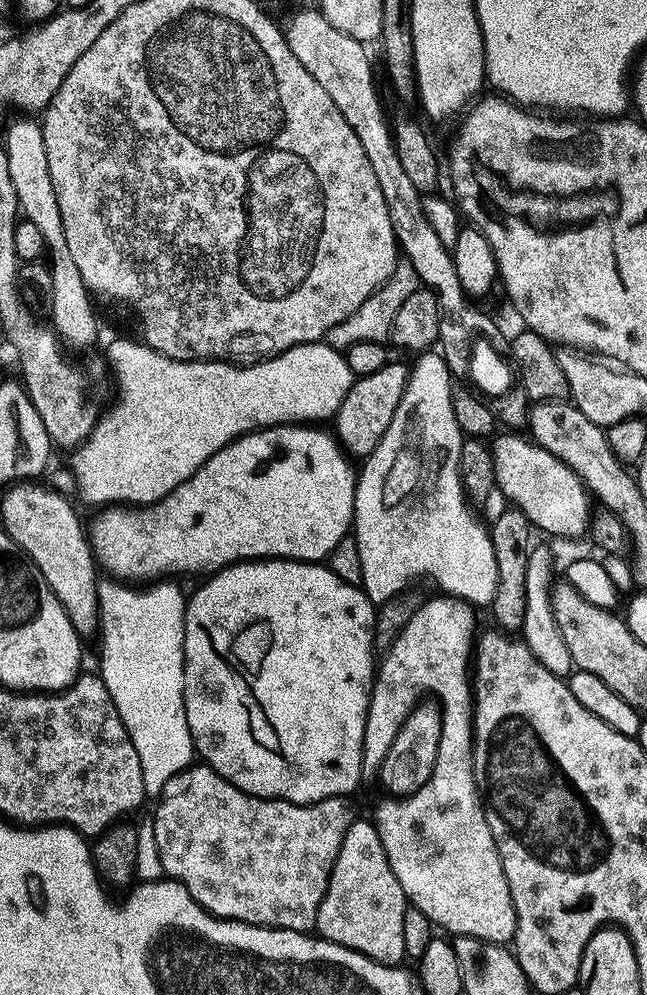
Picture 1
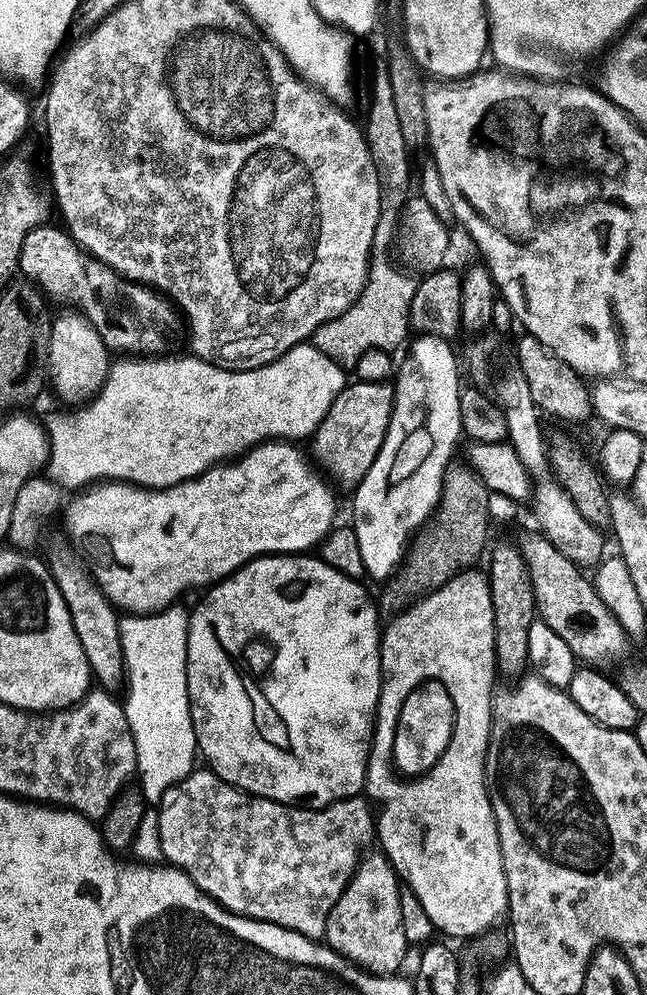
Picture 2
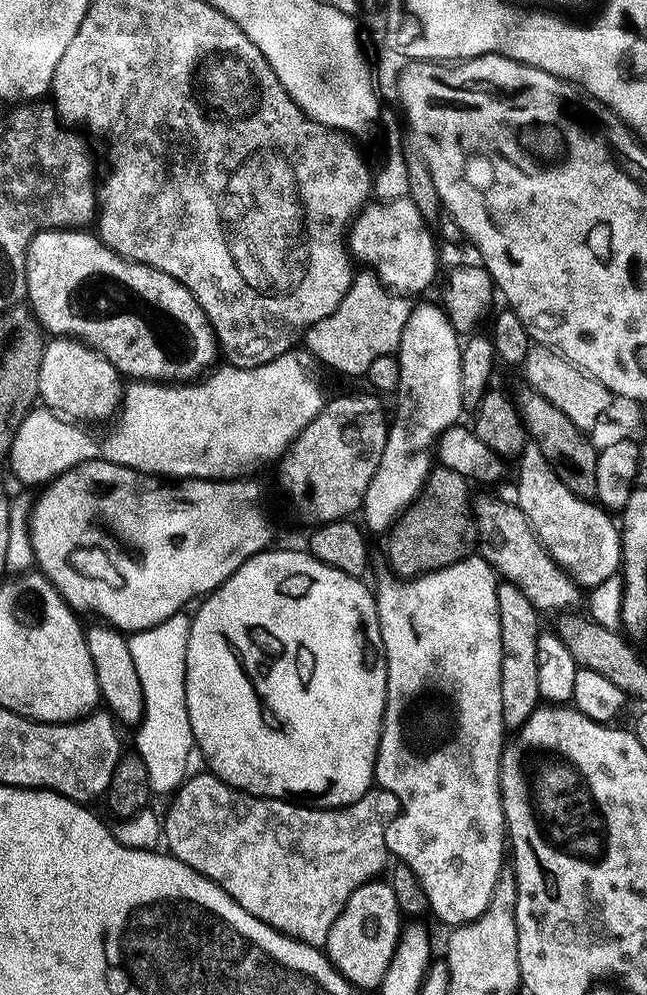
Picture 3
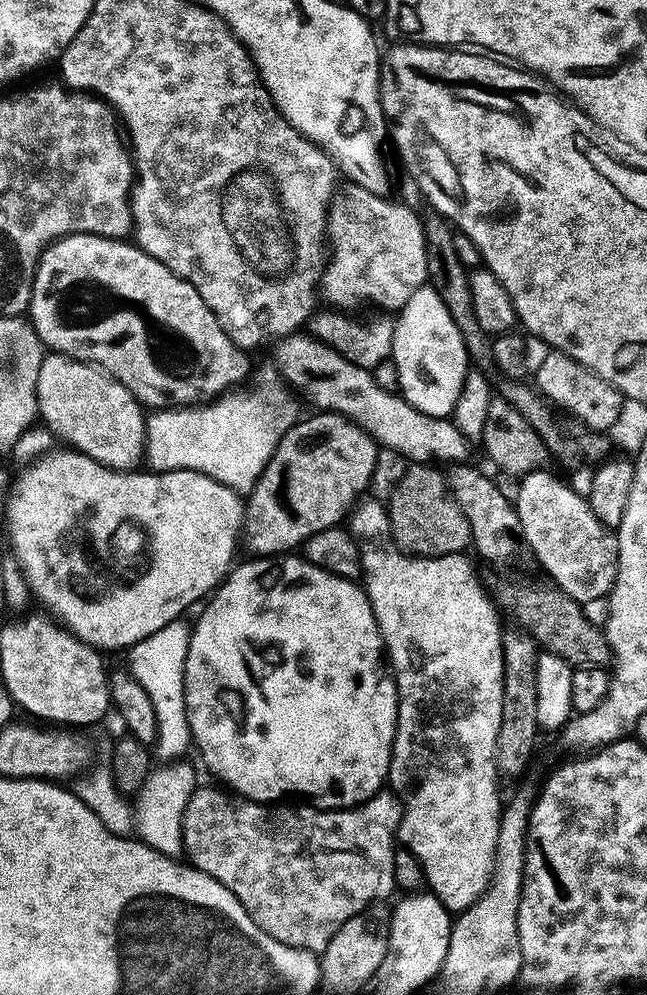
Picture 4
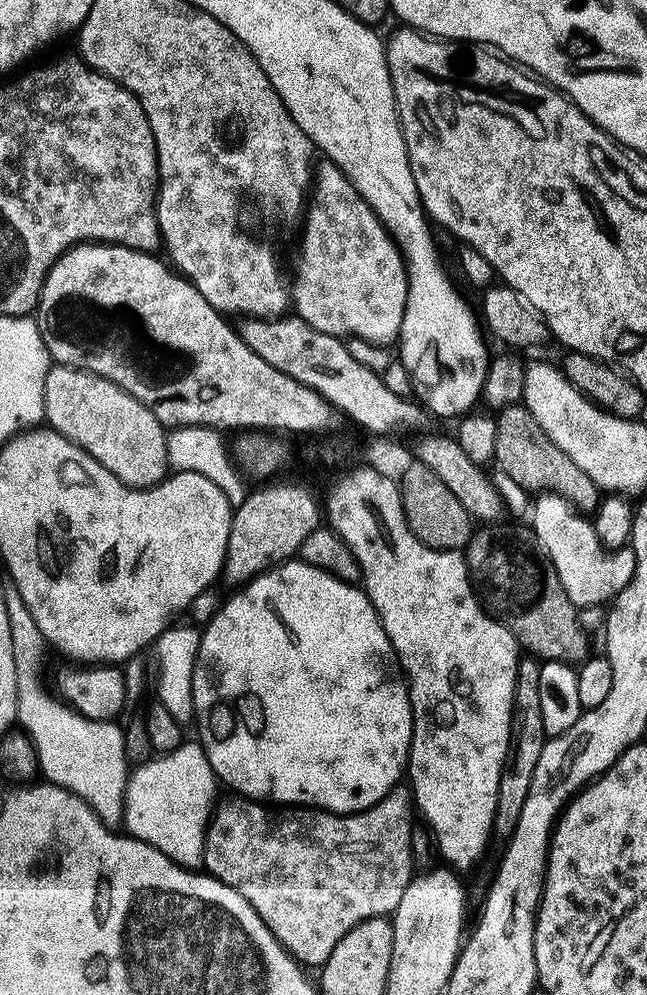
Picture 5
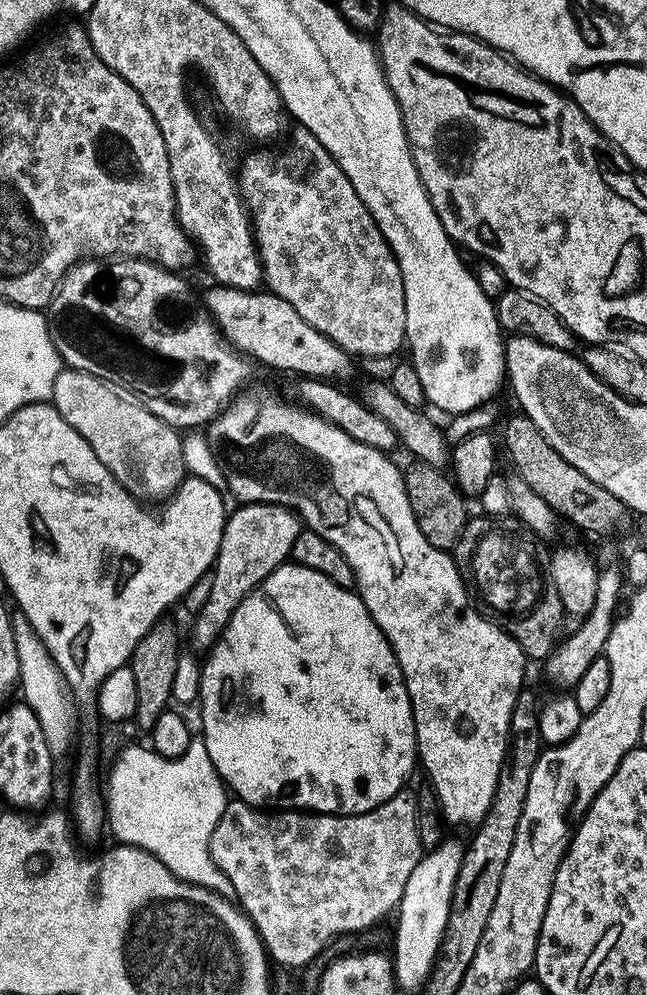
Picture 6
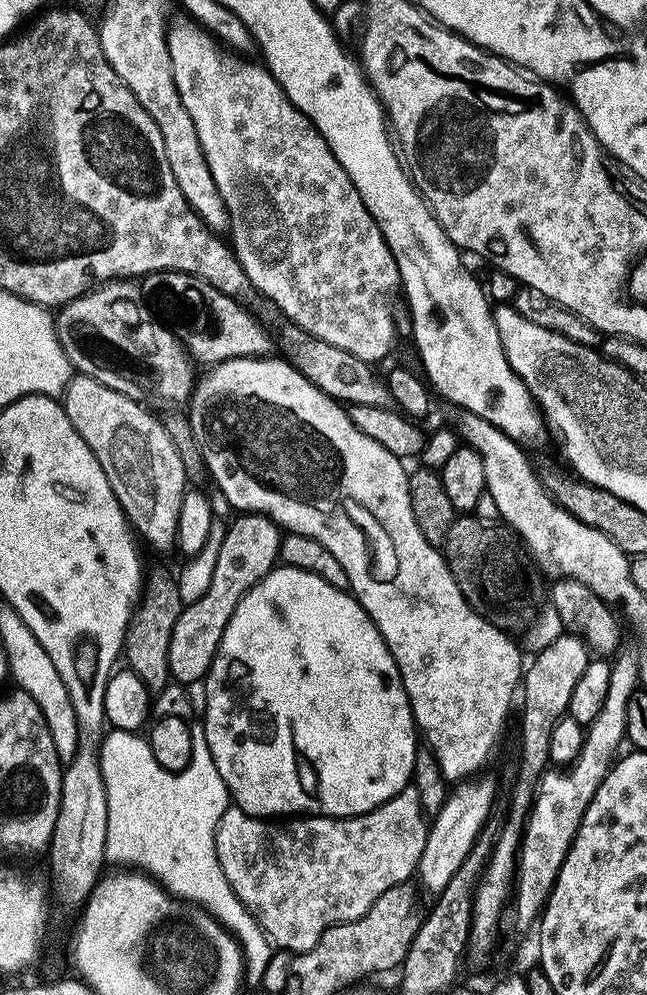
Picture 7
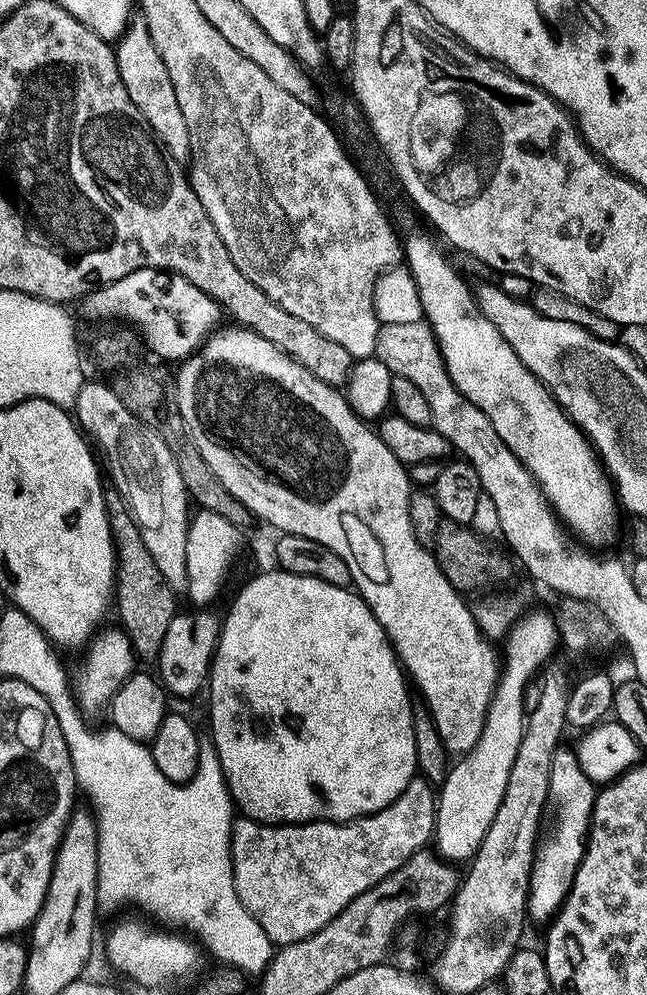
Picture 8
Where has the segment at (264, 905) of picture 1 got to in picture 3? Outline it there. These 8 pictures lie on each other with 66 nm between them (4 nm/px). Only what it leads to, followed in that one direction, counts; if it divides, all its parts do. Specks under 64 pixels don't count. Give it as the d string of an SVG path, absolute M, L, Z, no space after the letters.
M203 774L204 776L193 775L185 783L179 792L175 793L171 801L172 809L168 812L168 817L163 817L163 839L166 841L167 851L181 860L186 866L190 866L199 876L205 876L207 880L213 880L222 891L230 894L246 914L258 918L266 926L270 926L275 932L280 932L288 936L291 940L301 940L302 943L308 944L312 948L323 949L330 938L330 930L334 930L334 922L342 914L342 910L348 905L353 894L359 888L379 881L384 872L384 867L390 861L390 853L386 846L386 830L390 825L400 817L400 800L394 794L383 790L373 790L367 796L363 796L356 804L351 804L348 808L314 808L311 806L301 806L296 802L287 800L262 800L259 796L251 796L249 792L239 792L236 788L224 784L217 776Z

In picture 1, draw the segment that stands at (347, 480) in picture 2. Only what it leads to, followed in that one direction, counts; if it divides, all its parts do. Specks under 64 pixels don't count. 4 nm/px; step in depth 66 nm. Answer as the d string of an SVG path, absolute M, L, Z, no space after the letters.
M390 362L382 370L378 370L378 374L359 377L350 394L346 394L346 402L342 402L334 417L334 435L349 457L363 462L376 453L382 438L386 438L386 430L390 430L390 422L394 422L398 406L402 406L409 375L407 363Z

